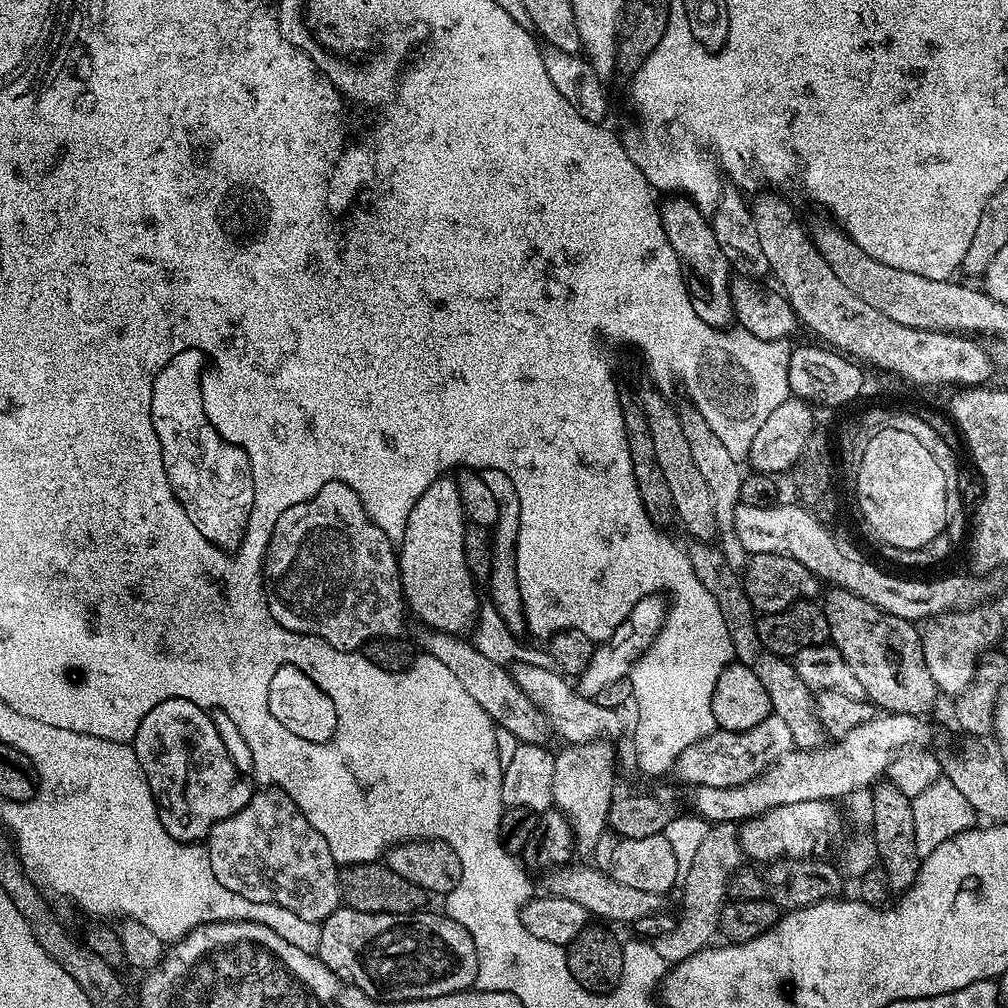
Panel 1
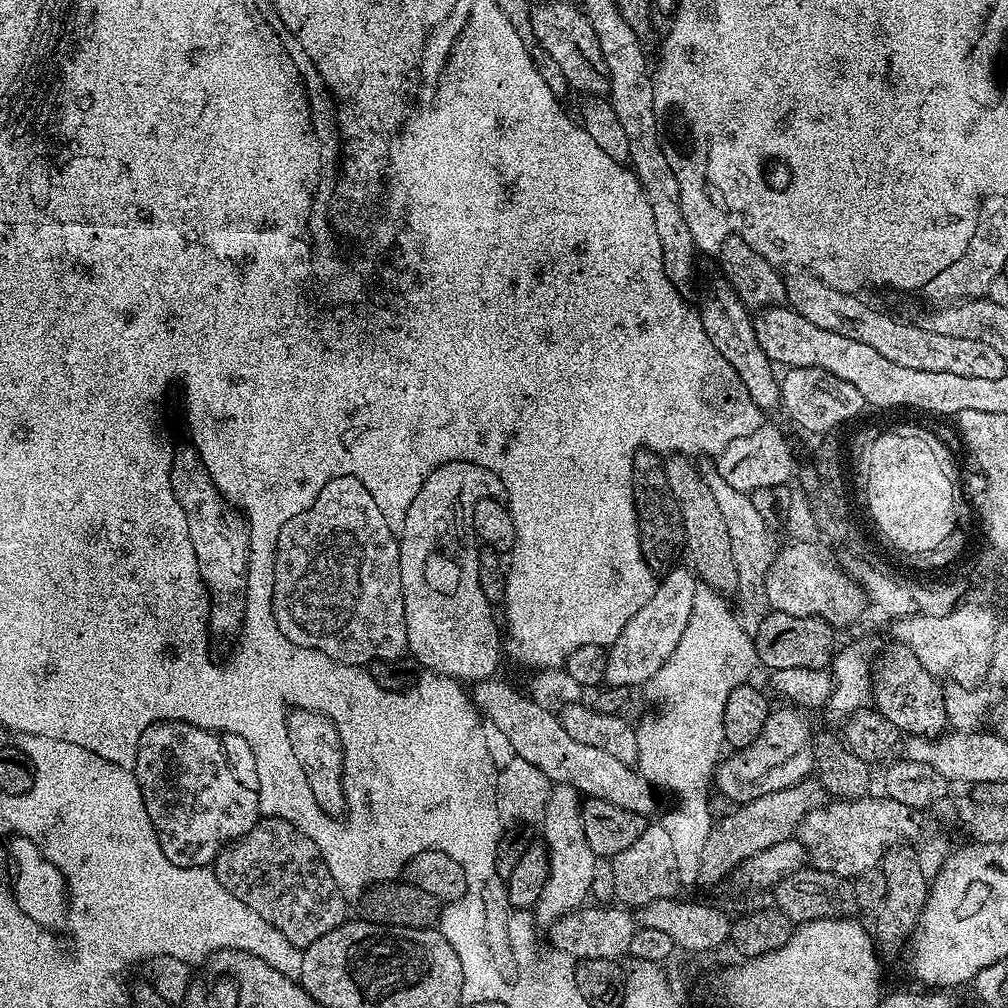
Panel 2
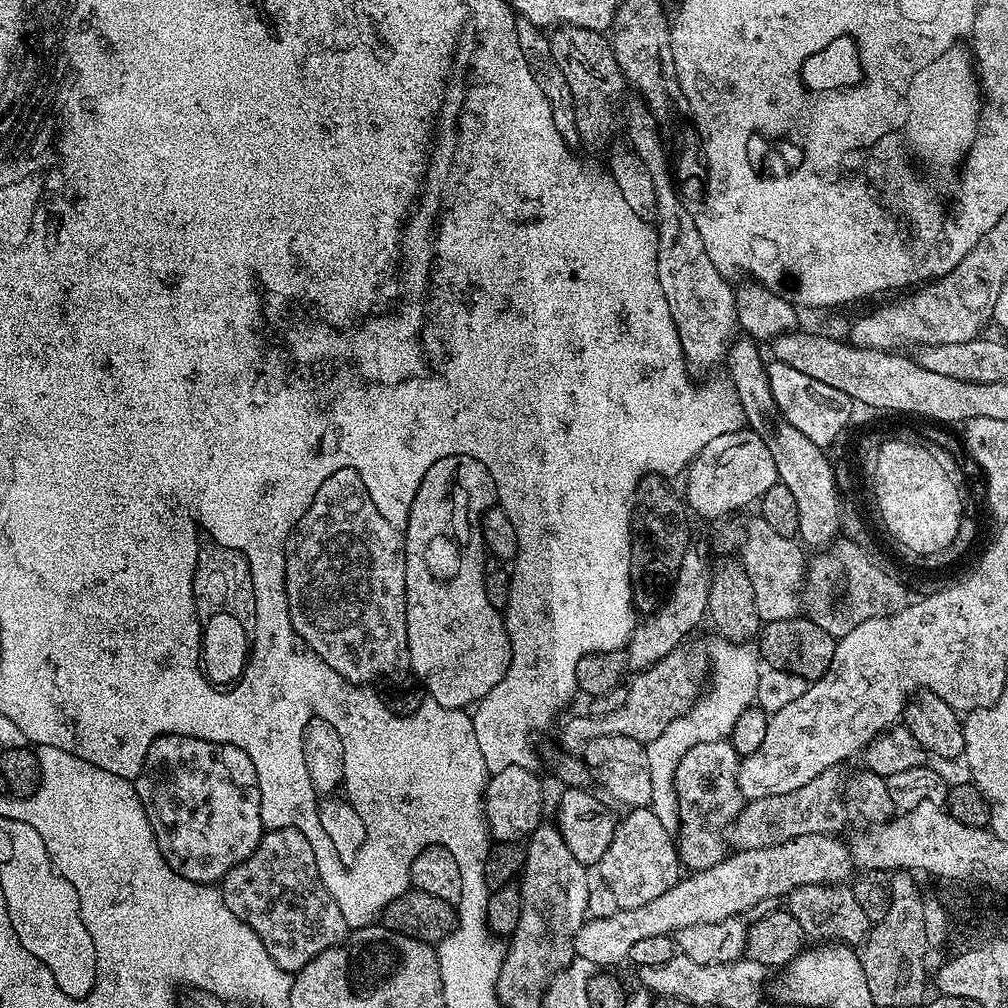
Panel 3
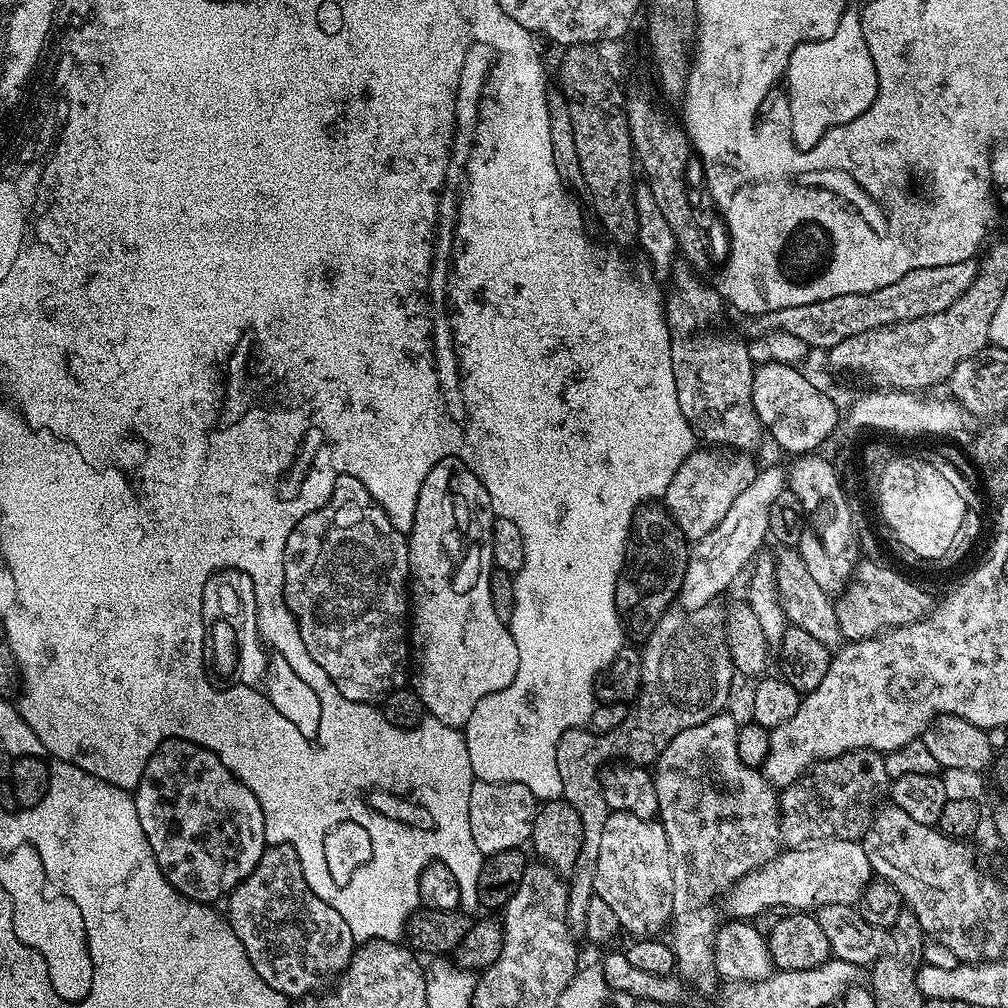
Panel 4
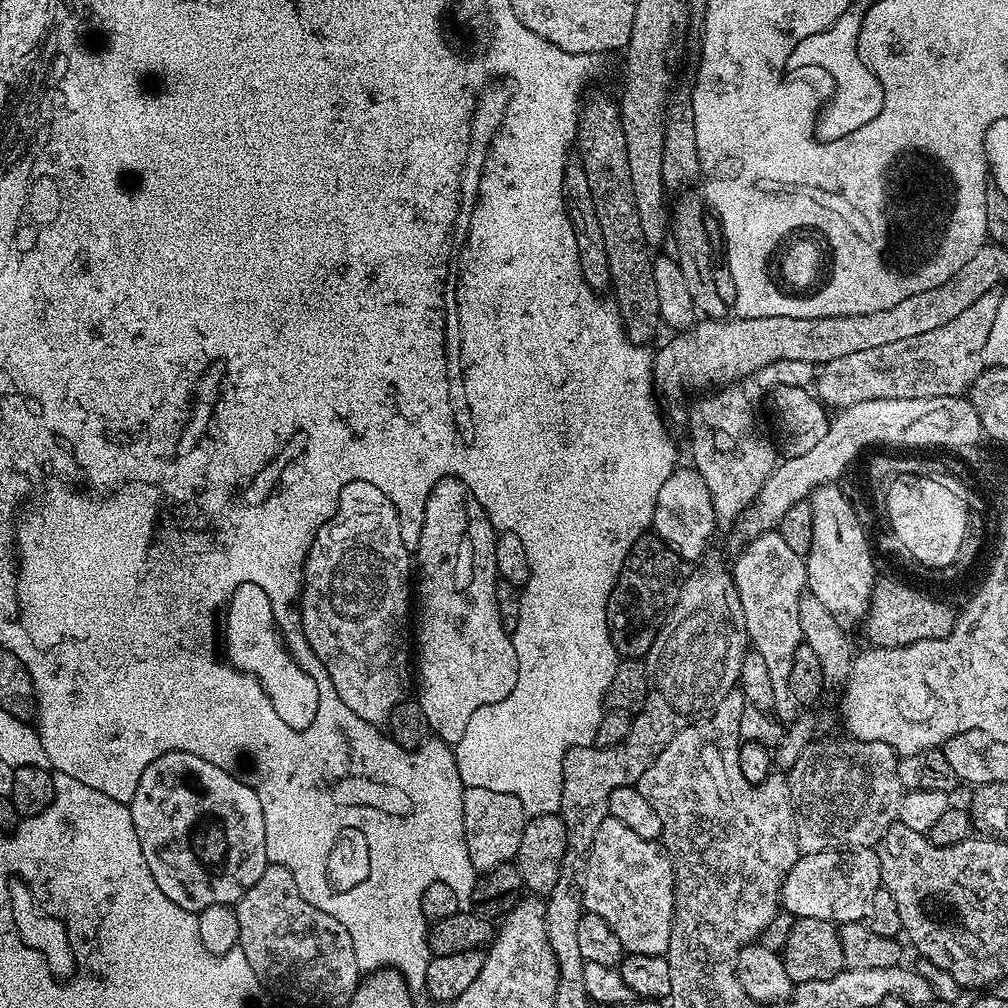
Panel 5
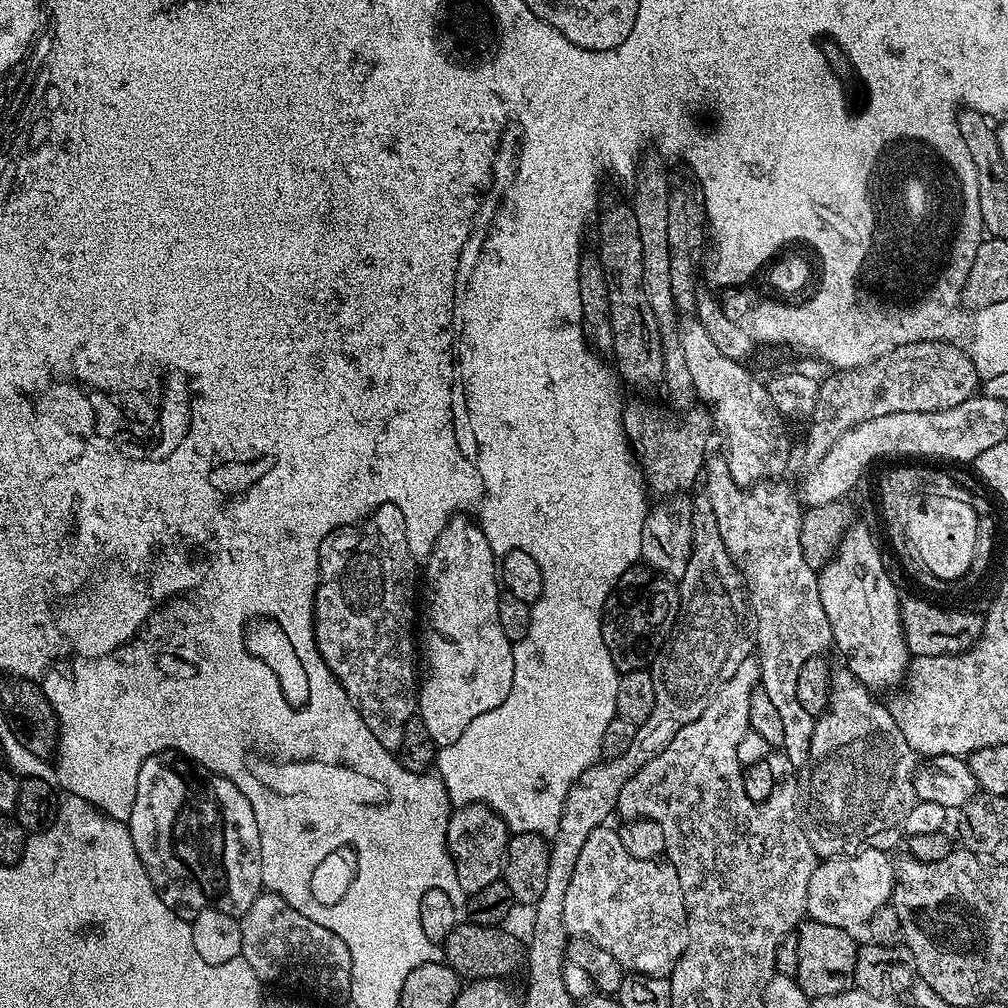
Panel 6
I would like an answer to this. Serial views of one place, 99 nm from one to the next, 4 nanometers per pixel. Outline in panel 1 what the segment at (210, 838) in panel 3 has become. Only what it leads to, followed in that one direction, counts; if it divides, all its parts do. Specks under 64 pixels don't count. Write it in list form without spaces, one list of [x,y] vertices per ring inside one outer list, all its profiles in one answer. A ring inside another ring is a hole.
[[[167,700],[154,706],[154,710],[150,710],[146,718],[142,718],[136,731],[136,757],[148,780],[156,808],[160,811],[160,821],[166,834],[170,834],[170,838],[181,844],[207,841],[212,827],[238,814],[238,810],[248,805],[254,791],[252,784],[242,782],[232,772],[233,764],[223,748],[220,748],[216,732],[211,728],[207,716],[205,709],[194,706],[188,700]]]

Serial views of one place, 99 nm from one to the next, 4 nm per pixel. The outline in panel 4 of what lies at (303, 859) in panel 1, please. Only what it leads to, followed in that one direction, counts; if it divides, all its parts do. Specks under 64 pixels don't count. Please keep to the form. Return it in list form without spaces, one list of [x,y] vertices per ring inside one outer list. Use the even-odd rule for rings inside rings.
[[[289,844],[265,847],[258,866],[226,897],[226,919],[240,939],[254,970],[285,998],[303,998],[327,989],[346,970],[354,951],[350,926],[342,922],[342,914],[334,906],[326,906],[318,894],[310,890],[302,874],[298,854]]]

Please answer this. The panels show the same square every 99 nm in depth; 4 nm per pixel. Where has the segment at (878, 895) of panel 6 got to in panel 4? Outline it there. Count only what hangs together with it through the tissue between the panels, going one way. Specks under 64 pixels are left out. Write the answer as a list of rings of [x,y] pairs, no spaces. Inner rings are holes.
[[[830,839],[807,846],[792,846],[727,889],[729,917],[753,918],[774,906],[819,910],[831,904],[855,905],[873,876],[863,843]]]

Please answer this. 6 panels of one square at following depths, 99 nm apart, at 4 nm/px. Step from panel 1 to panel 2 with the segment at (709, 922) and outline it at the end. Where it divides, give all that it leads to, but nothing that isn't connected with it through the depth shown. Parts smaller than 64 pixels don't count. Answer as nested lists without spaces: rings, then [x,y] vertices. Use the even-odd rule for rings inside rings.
[[[805,778],[794,786],[766,794],[762,798],[754,798],[749,804],[733,807],[733,812],[726,813],[721,820],[719,817],[713,823],[710,838],[706,838],[706,846],[702,849],[699,879],[708,884],[716,884],[719,880],[726,879],[731,872],[733,875],[751,856],[757,856],[759,852],[778,842],[793,839],[806,814],[821,807],[825,800],[826,793],[820,781]]]

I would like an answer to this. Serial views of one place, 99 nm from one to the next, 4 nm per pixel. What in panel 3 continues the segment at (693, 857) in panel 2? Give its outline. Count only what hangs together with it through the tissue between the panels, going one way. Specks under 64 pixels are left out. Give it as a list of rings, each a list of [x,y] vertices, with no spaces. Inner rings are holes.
[[[723,638],[717,641],[717,644],[710,648],[712,689],[709,692],[707,689],[685,716],[670,722],[664,735],[659,736],[657,740],[652,740],[646,746],[650,758],[650,790],[652,791],[650,807],[654,814],[658,814],[658,822],[662,822],[662,826],[666,826],[666,830],[673,834],[680,831],[680,811],[676,797],[678,762],[682,762],[684,755],[702,742],[728,740],[734,730],[734,722],[738,722],[738,714],[742,714],[742,710],[753,707],[758,690],[762,661],[757,649],[752,646],[741,646],[739,643]]]

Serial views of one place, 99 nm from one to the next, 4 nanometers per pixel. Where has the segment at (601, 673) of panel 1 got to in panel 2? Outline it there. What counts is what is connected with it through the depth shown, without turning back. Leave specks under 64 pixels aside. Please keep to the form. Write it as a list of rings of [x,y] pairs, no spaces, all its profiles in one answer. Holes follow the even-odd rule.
[[[672,566],[667,569],[668,577],[661,579],[652,592],[651,598],[641,604],[635,614],[622,626],[622,634],[607,649],[608,661],[604,684],[610,686],[626,686],[635,689],[635,684],[647,685],[654,674],[670,658],[690,622],[690,614],[694,606],[694,594],[698,587],[697,577],[691,567]]]

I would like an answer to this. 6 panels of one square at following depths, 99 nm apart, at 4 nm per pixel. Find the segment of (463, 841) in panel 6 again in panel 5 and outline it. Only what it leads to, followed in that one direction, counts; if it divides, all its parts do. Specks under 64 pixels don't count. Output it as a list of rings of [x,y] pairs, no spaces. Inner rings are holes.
[[[465,788],[462,810],[464,811],[466,850],[470,854],[470,862],[476,867],[477,873],[483,874],[494,870],[494,866],[502,866],[515,861],[518,854],[518,842],[522,842],[522,830],[526,823],[526,813],[522,802],[518,802],[518,798],[514,798],[514,794],[498,794],[498,790]]]

